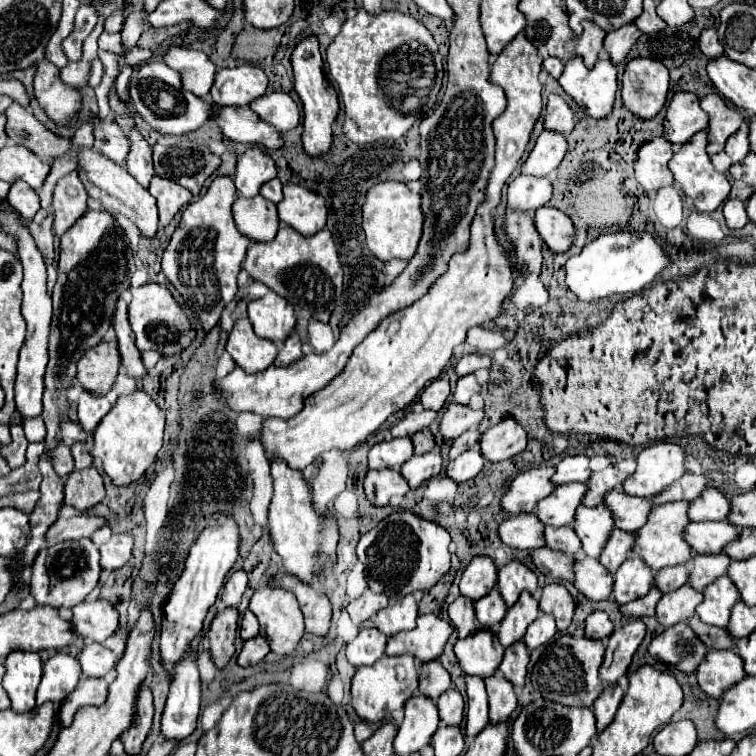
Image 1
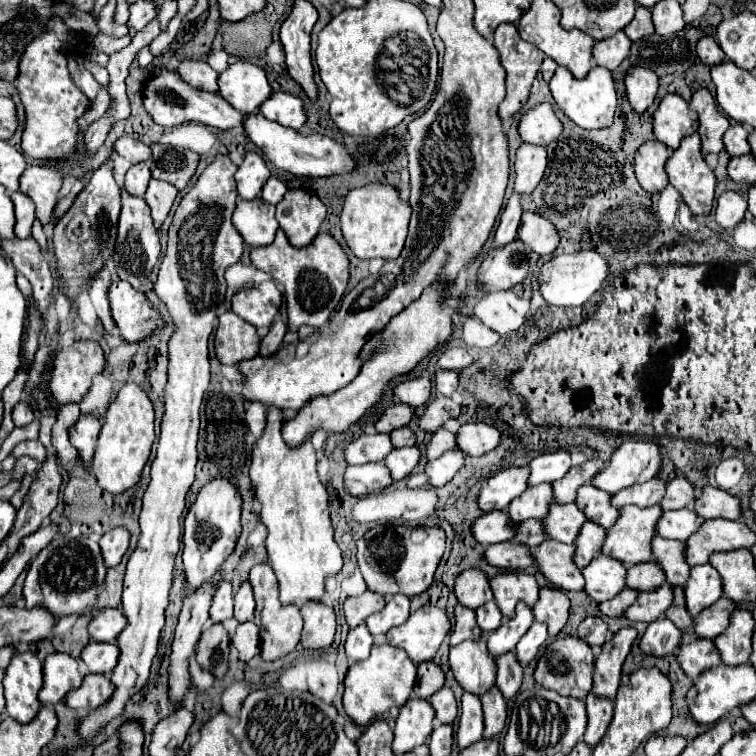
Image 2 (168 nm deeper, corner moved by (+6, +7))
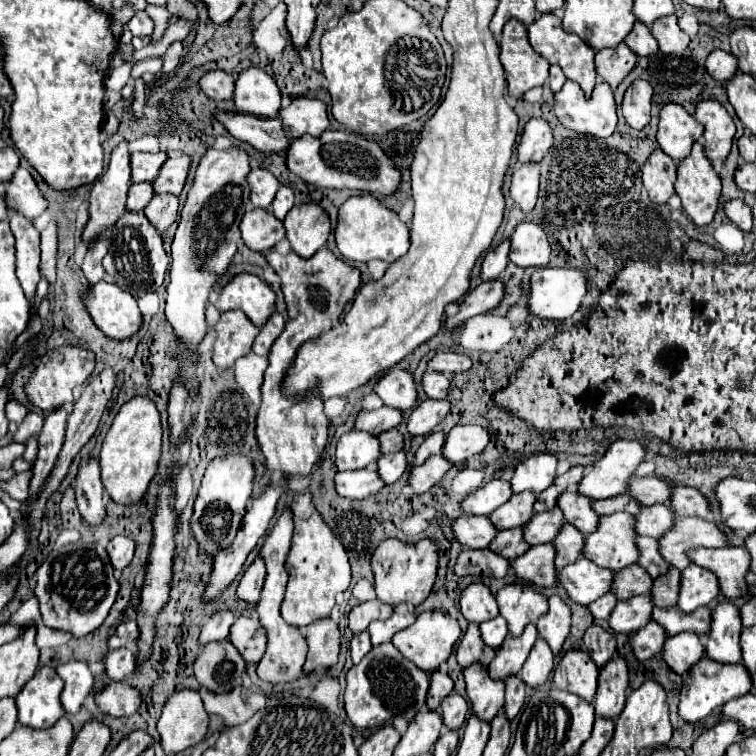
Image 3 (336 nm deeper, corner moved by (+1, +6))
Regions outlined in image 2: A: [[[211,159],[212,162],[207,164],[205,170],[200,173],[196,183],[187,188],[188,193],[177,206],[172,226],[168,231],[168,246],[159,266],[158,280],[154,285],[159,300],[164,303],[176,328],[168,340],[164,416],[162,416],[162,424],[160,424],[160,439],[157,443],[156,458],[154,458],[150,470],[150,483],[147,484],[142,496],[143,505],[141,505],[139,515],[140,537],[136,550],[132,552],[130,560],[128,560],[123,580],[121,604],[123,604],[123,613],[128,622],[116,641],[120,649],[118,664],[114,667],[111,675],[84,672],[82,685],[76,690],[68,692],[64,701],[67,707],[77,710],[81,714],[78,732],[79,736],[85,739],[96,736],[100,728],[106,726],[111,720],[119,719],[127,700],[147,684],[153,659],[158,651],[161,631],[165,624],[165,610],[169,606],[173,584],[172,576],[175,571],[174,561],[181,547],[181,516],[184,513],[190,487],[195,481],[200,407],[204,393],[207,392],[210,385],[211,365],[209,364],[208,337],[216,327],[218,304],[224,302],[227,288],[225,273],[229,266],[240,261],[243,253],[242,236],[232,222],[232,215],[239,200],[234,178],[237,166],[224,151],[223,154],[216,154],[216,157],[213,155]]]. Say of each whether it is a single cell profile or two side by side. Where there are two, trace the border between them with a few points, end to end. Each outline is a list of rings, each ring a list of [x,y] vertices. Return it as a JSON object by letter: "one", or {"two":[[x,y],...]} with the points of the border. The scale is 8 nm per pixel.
{"A":{"two":[[111,675],[110,678],[114,685],[111,696],[105,703],[82,716]]}}

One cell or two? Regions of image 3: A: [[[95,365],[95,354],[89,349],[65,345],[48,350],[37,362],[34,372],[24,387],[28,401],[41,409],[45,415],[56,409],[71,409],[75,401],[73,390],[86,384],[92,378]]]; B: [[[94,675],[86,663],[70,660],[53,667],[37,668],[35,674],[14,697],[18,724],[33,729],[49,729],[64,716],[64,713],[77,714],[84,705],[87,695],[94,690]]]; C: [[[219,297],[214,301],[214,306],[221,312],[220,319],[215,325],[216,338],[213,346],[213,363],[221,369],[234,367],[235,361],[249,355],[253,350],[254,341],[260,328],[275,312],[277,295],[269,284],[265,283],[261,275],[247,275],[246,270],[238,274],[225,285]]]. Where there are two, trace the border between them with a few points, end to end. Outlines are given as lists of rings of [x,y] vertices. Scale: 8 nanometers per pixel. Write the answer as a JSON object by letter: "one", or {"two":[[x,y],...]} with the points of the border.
{"A":"one","B":{"two":[[56,668],[56,673],[63,682],[59,699],[62,708],[66,712]]},"C":{"two":[[221,312],[223,310],[239,309],[259,328]]}}

